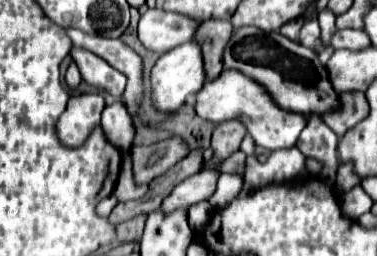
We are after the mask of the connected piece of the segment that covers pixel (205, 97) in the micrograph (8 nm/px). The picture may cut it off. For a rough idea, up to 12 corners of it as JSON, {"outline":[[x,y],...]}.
{"outline":[[223,70],[197,94],[213,124],[239,120],[257,146],[293,148],[307,118]]}

